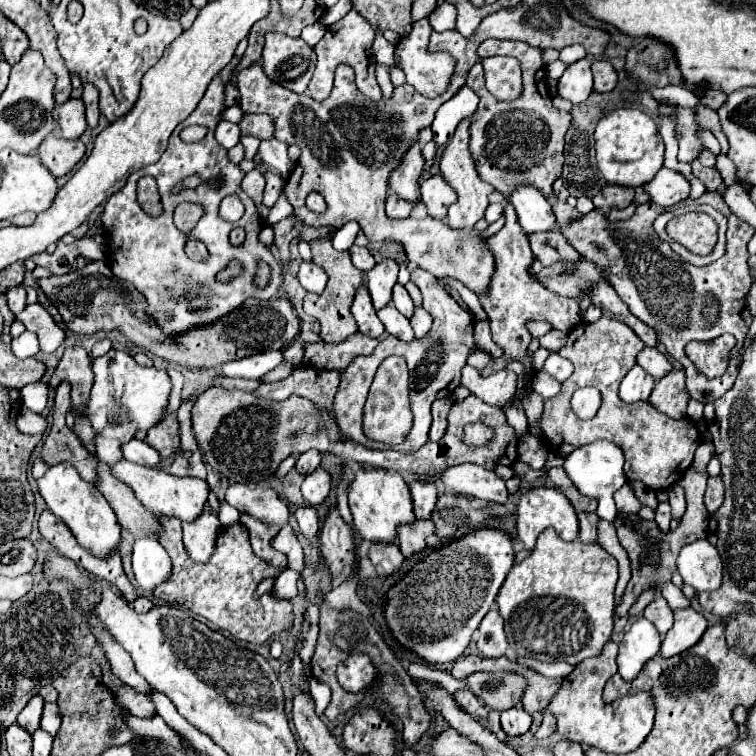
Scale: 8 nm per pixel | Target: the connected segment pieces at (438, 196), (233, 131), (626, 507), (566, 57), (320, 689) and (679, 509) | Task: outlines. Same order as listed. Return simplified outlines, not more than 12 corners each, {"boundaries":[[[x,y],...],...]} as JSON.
{"boundaries":[[[440,175],[422,181],[428,215],[444,219],[456,191]],[[222,121],[216,129],[216,141],[232,149],[240,141],[240,127]],[[628,482],[616,491],[620,513],[638,513],[640,501]],[[572,45],[560,51],[560,61],[572,65],[584,57],[582,45]],[[312,677],[310,695],[316,701],[316,713],[322,715],[330,703],[328,685]],[[680,485],[670,489],[672,517],[680,521],[686,509],[684,489]]]}

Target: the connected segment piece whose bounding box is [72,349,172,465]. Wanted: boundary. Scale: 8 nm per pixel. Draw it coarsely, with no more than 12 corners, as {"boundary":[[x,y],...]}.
{"boundary":[[110,349],[92,359],[94,385],[78,417],[96,457],[158,425],[172,391],[166,371]]}

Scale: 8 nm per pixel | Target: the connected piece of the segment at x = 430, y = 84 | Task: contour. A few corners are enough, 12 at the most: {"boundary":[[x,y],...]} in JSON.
{"boundary":[[416,21],[396,45],[406,81],[425,97],[448,89],[456,61],[428,51],[432,27]]}

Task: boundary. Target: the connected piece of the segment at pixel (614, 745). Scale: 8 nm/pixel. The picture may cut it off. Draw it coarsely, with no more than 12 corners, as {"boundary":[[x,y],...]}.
{"boundary":[[618,645],[584,659],[548,705],[568,741],[624,755],[654,725],[648,691],[602,701]]}

